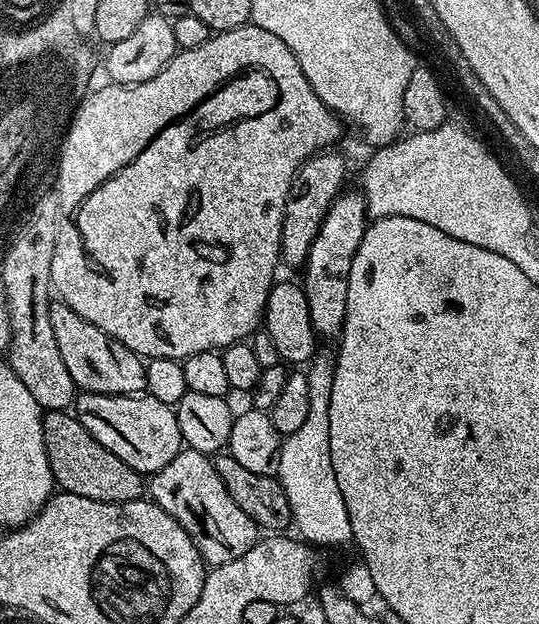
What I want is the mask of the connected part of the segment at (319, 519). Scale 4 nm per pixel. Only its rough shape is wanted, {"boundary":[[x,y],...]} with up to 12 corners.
{"boundary":[[334,352],[305,376],[310,413],[284,436],[280,479],[296,534],[353,543],[331,465]]}

